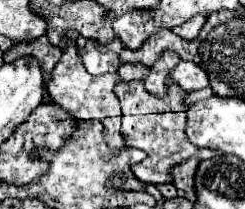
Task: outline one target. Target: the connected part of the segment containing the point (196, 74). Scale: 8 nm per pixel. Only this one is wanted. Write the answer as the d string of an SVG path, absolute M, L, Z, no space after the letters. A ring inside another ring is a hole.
M180 61L178 67L172 71L172 79L184 91L198 91L198 89L208 87L208 75L202 71L200 65L192 61Z

